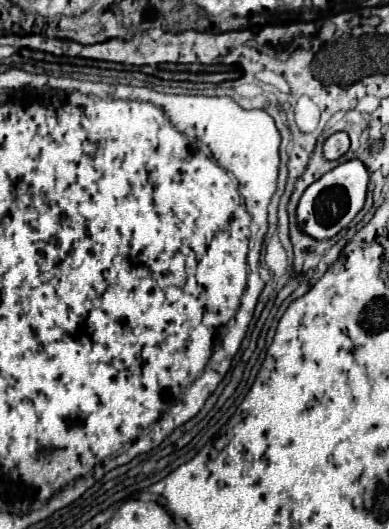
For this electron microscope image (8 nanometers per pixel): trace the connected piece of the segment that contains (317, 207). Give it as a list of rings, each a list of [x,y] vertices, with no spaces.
[[[348,160],[328,174],[320,178],[320,182],[314,182],[304,190],[298,208],[296,208],[296,218],[298,218],[298,228],[314,238],[314,240],[326,240],[336,236],[364,206],[366,198],[366,186],[368,186],[368,172],[360,160]]]

